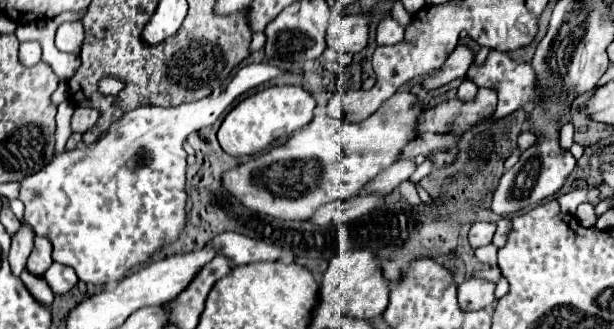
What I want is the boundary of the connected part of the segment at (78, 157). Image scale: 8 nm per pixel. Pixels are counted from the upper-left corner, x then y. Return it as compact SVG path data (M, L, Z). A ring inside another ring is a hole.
M248 64L222 90L202 100L170 108L140 106L126 112L94 144L56 154L46 168L20 182L20 200L26 206L24 220L38 236L52 240L54 262L72 266L80 280L90 284L118 284L130 270L144 266L164 246L174 244L186 228L186 152L182 144L188 134L212 126L240 94L284 72L274 64Z

